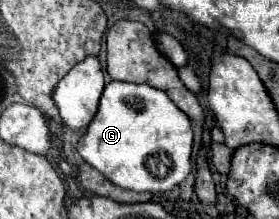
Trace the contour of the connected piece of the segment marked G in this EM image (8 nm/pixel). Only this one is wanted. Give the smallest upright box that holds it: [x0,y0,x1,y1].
[77,80,193,194]

